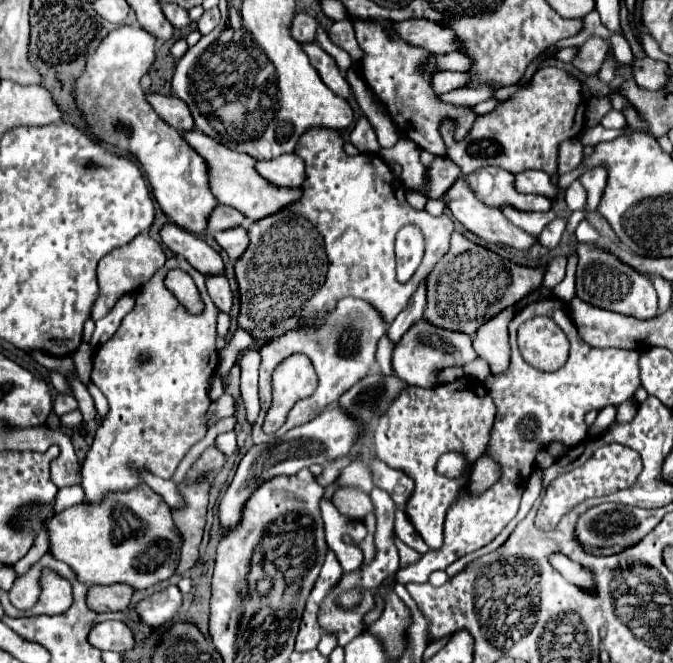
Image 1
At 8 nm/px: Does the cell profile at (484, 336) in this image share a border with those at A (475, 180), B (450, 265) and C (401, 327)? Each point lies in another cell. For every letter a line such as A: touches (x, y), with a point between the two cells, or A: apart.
A: apart
B: touches (492, 318)
C: apart

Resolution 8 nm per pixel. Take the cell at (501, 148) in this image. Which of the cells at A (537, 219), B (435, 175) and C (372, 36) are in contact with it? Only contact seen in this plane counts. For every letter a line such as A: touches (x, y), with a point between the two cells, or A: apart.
A: apart
B: touches (454, 162)
C: touches (468, 132)

